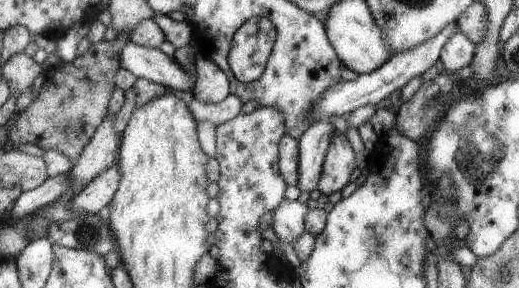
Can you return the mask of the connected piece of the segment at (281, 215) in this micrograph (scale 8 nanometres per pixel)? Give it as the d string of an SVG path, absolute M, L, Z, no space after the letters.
M283 199L272 214L271 228L274 230L278 240L285 244L292 242L303 232L303 215L309 210L305 203L299 203L295 199L290 201Z

